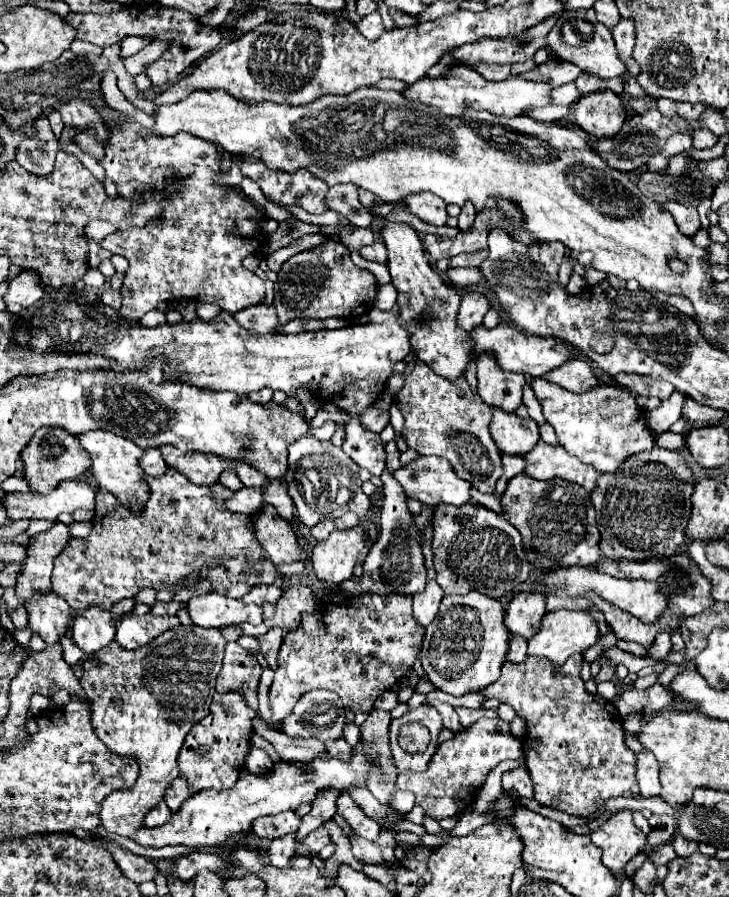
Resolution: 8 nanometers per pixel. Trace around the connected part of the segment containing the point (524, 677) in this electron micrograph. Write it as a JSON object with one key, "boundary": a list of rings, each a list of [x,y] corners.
{"boundary":[[[580,653],[572,655],[564,665],[554,665],[544,657],[528,657],[520,665],[504,663],[502,675],[496,683],[488,685],[482,695],[496,697],[502,703],[514,707],[516,715],[528,723],[528,735],[522,741],[522,751],[526,767],[534,781],[534,799],[552,809],[576,817],[588,817],[596,813],[604,801],[610,797],[620,797],[636,783],[636,755],[624,743],[622,717],[608,699],[598,699],[584,691],[584,681],[580,679],[580,667],[584,659]]]}

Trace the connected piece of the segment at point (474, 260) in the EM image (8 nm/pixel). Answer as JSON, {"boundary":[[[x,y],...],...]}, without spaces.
{"boundary":[[[476,251],[476,253],[460,253],[460,255],[454,255],[450,257],[448,261],[448,267],[454,269],[454,267],[480,267],[482,261],[488,257],[488,251]]]}

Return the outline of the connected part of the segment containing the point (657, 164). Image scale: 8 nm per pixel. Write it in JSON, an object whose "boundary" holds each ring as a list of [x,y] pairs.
{"boundary":[[[658,151],[658,153],[655,153],[654,155],[648,158],[648,171],[663,174],[664,170],[667,168],[664,166],[668,165],[669,158],[670,157],[666,157],[666,155],[660,155],[660,151]]]}

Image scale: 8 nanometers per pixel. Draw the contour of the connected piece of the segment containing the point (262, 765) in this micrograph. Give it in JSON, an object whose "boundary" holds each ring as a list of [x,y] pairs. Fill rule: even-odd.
{"boundary":[[[252,747],[250,755],[248,755],[248,761],[246,761],[246,771],[252,773],[252,775],[270,775],[272,769],[274,769],[274,763],[266,755],[266,751],[262,751],[258,747]]]}

